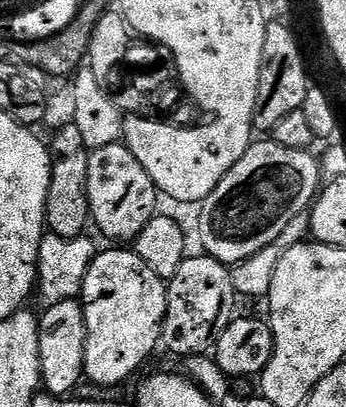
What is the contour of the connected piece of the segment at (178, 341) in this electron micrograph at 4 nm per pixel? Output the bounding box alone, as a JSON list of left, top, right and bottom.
[161,254,239,357]

